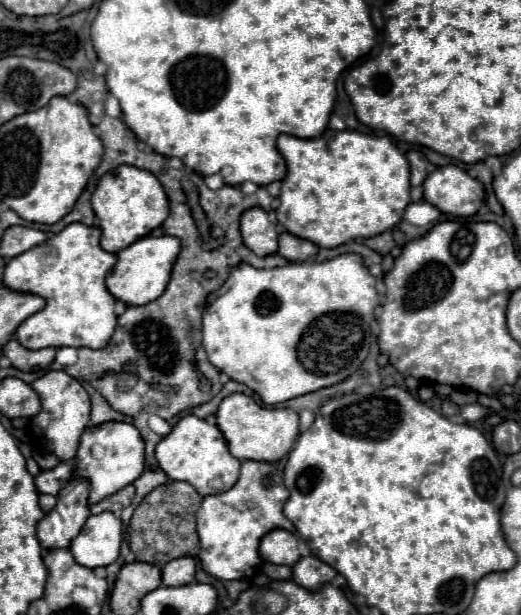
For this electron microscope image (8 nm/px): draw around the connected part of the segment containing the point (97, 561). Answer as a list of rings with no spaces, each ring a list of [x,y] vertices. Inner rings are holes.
[[[105,511],[91,515],[81,533],[73,539],[69,551],[83,567],[107,567],[119,557],[121,547],[121,521]]]

